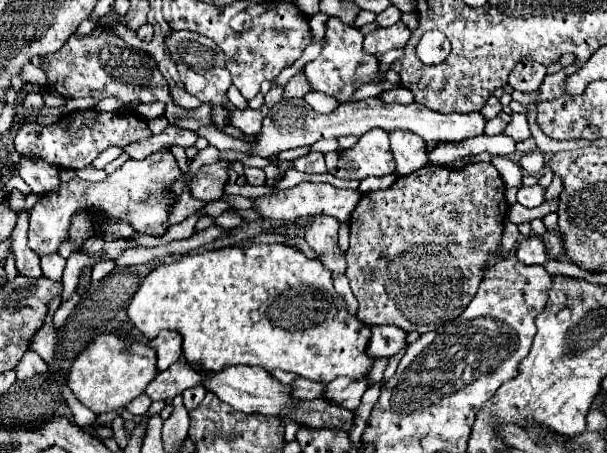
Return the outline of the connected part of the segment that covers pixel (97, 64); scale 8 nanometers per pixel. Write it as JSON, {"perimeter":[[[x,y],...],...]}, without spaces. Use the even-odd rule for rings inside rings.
{"perimeter":[[[102,25],[94,27],[90,35],[78,35],[74,33],[66,45],[44,57],[44,63],[40,65],[46,79],[48,87],[58,91],[66,99],[74,97],[92,97],[96,93],[110,97],[116,95],[120,97],[126,105],[132,101],[142,101],[142,103],[152,103],[152,101],[164,101],[166,103],[166,117],[170,125],[176,125],[180,129],[198,129],[202,125],[212,125],[212,107],[210,105],[200,105],[198,109],[186,111],[182,107],[176,107],[168,83],[158,71],[158,65],[154,63],[152,57],[148,57],[140,49],[132,49],[126,45],[118,35],[104,31]]]}

